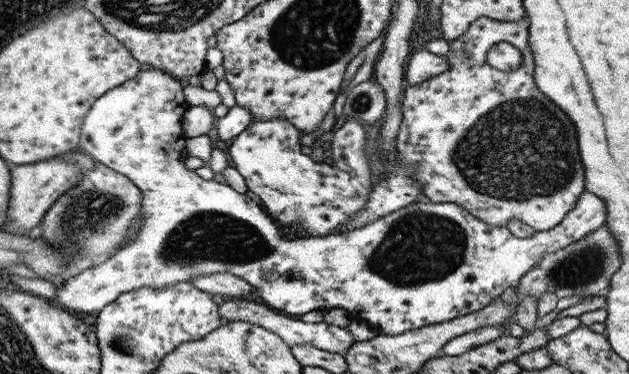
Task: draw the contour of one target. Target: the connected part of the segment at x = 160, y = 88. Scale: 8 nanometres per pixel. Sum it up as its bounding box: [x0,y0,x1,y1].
[48,70,605,336]

